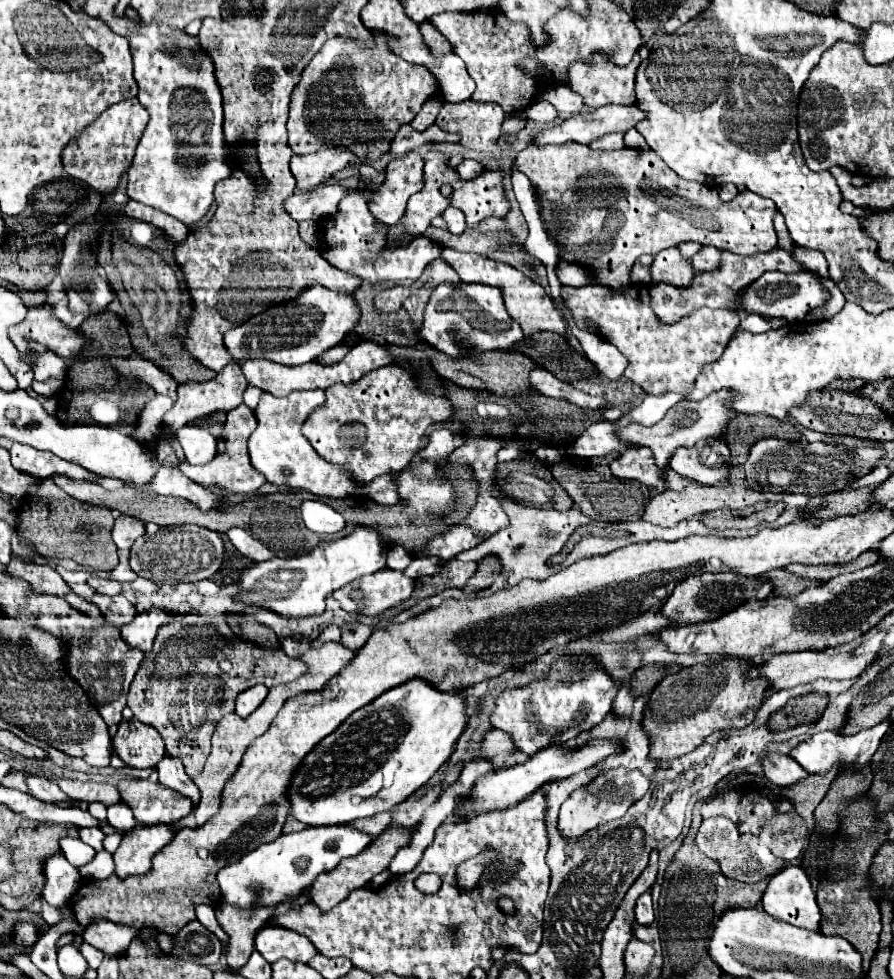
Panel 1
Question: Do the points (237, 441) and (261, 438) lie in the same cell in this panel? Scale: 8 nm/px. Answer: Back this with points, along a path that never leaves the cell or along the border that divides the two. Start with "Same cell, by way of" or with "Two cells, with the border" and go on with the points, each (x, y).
Two cells, with the border (254, 411), (258, 426), (249, 438), (248, 451), (253, 468), (261, 472), (265, 476), (266, 481)

